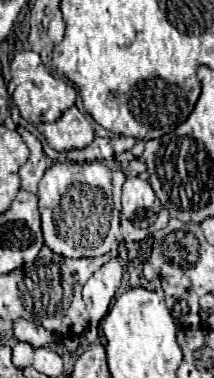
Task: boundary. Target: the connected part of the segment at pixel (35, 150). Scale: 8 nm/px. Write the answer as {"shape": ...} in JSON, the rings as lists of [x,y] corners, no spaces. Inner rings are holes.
{"shape":[[[17,127],[17,131],[21,133],[23,141],[27,143],[31,155],[29,155],[29,161],[19,169],[19,177],[21,177],[21,187],[31,191],[31,193],[37,193],[37,183],[41,181],[45,169],[47,169],[47,155],[43,153],[41,149],[41,141],[31,135],[27,129],[23,127]]]}

